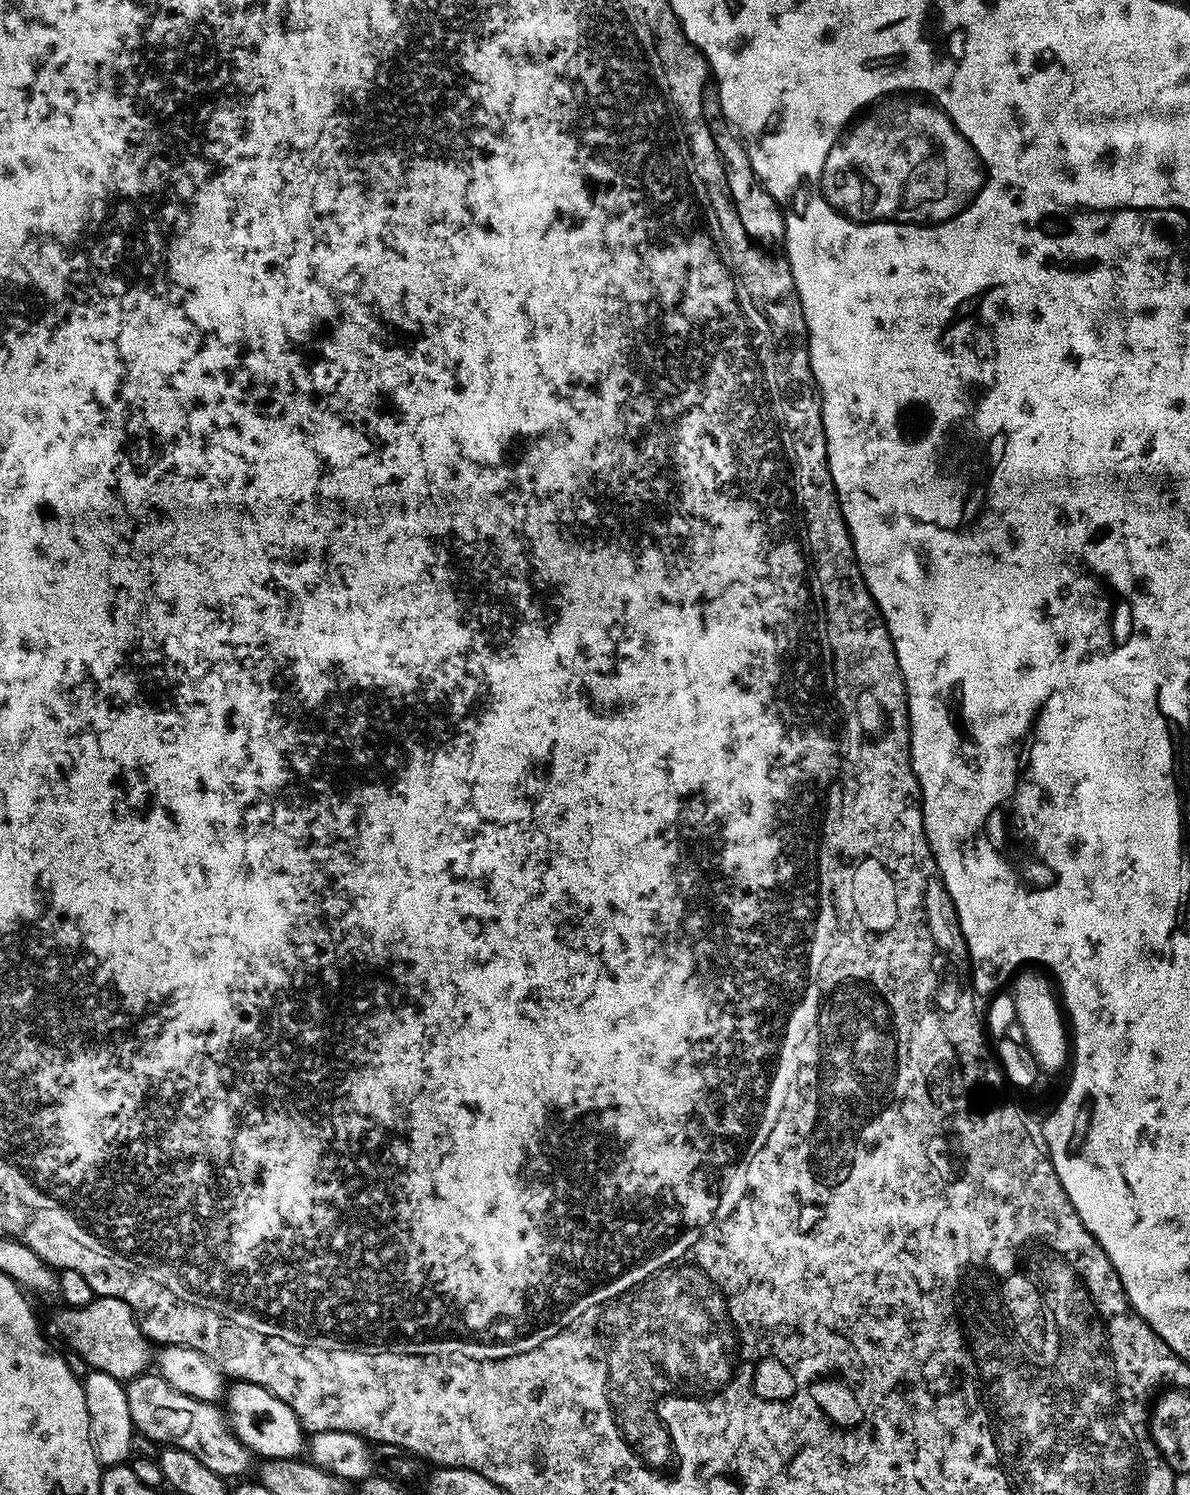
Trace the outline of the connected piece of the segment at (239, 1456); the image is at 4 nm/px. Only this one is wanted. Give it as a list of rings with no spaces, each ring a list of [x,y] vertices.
[[[145,1374],[127,1381],[130,1418],[135,1431],[150,1438],[154,1443],[186,1450],[194,1454],[202,1466],[214,1470],[214,1474],[231,1478],[243,1477],[254,1461],[253,1453],[236,1436],[231,1423],[223,1411],[219,1412],[216,1404],[207,1404],[198,1398],[174,1390],[170,1382],[163,1380],[159,1374]]]

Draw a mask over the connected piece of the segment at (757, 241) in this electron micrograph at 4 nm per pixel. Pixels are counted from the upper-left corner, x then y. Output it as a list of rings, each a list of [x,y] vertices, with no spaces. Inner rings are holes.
[[[718,122],[712,124],[712,137],[716,140],[716,149],[720,155],[720,161],[724,164],[724,177],[728,187],[728,196],[732,205],[736,207],[738,218],[742,222],[742,230],[752,239],[753,244],[765,249],[777,250],[784,247],[784,209],[761,184],[758,183],[754,170],[750,166],[748,150],[744,147],[739,135],[727,123]]]

